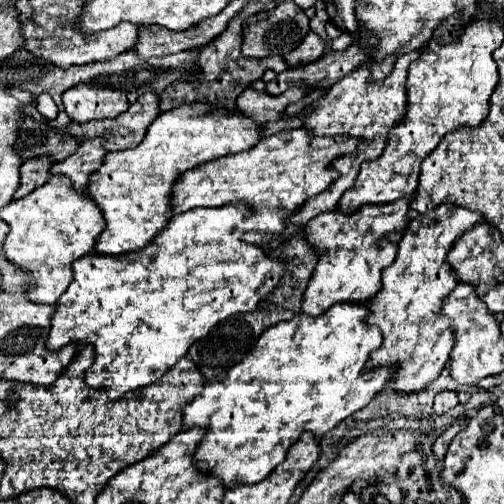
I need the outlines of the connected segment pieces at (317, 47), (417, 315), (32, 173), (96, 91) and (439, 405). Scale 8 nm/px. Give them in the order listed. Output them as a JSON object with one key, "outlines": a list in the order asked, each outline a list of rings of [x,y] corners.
{"outlines":[[[[308,32],[304,42],[296,50],[286,54],[284,60],[290,68],[296,68],[300,64],[308,64],[308,62],[318,60],[320,56],[324,56],[324,52],[326,52],[326,40],[322,36],[318,36],[316,32]]],[[[446,204],[426,214],[418,214],[410,220],[402,240],[398,242],[396,260],[382,270],[382,290],[370,300],[370,316],[366,322],[382,330],[384,342],[376,352],[370,354],[368,366],[398,364],[398,372],[390,384],[398,392],[416,392],[426,388],[440,376],[450,358],[450,350],[454,346],[454,328],[440,312],[440,306],[454,286],[458,286],[458,278],[448,266],[446,256],[456,238],[480,222],[484,222],[480,212]]],[[[32,158],[32,160],[26,160],[20,168],[20,176],[22,176],[22,182],[20,182],[20,188],[16,190],[14,198],[22,198],[26,194],[30,194],[34,188],[42,186],[48,178],[50,178],[50,166],[54,162],[50,162],[50,158]]],[[[74,86],[62,96],[66,114],[78,122],[86,124],[90,120],[116,118],[118,114],[128,110],[126,94],[110,88],[94,88],[94,86]]],[[[440,392],[438,396],[436,396],[436,400],[434,400],[434,412],[436,414],[444,414],[444,412],[448,412],[450,408],[454,408],[458,404],[458,396],[456,396],[456,392]]]]}

